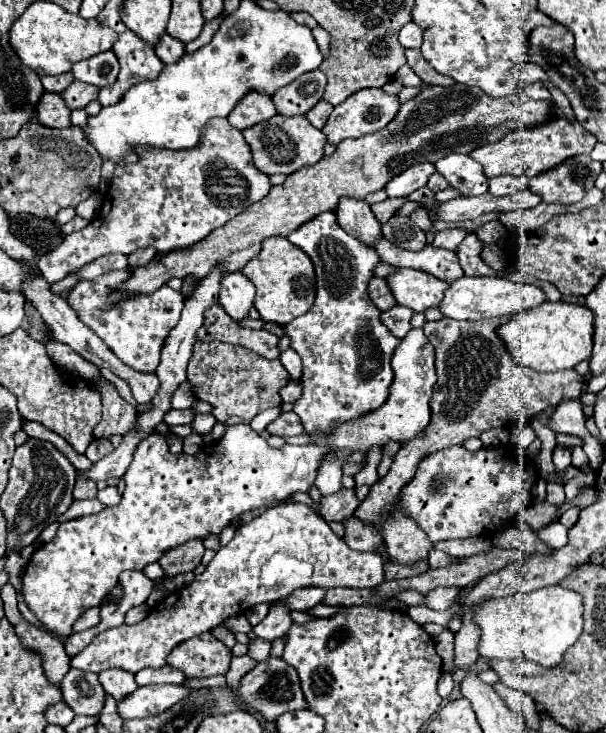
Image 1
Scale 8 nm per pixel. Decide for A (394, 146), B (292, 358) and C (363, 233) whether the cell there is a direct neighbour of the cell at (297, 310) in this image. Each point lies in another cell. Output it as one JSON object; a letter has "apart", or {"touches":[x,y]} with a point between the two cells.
{"A":{"touches":[261,248]},"B":"apart","C":"apart"}

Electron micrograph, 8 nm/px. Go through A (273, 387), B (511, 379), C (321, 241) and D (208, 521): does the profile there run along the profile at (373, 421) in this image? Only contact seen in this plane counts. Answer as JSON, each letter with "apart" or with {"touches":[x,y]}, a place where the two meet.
{"A":"apart","B":{"touches":[432,389]},"C":{"touches":[374,409]},"D":{"touches":[331,456]}}

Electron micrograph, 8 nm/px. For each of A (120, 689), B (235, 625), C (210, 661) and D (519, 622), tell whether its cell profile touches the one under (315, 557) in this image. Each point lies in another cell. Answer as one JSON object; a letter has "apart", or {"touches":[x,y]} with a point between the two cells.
{"A":{"touches":[117,668]},"B":{"touches":[231,616]},"C":{"touches":[183,641]},"D":"apart"}

